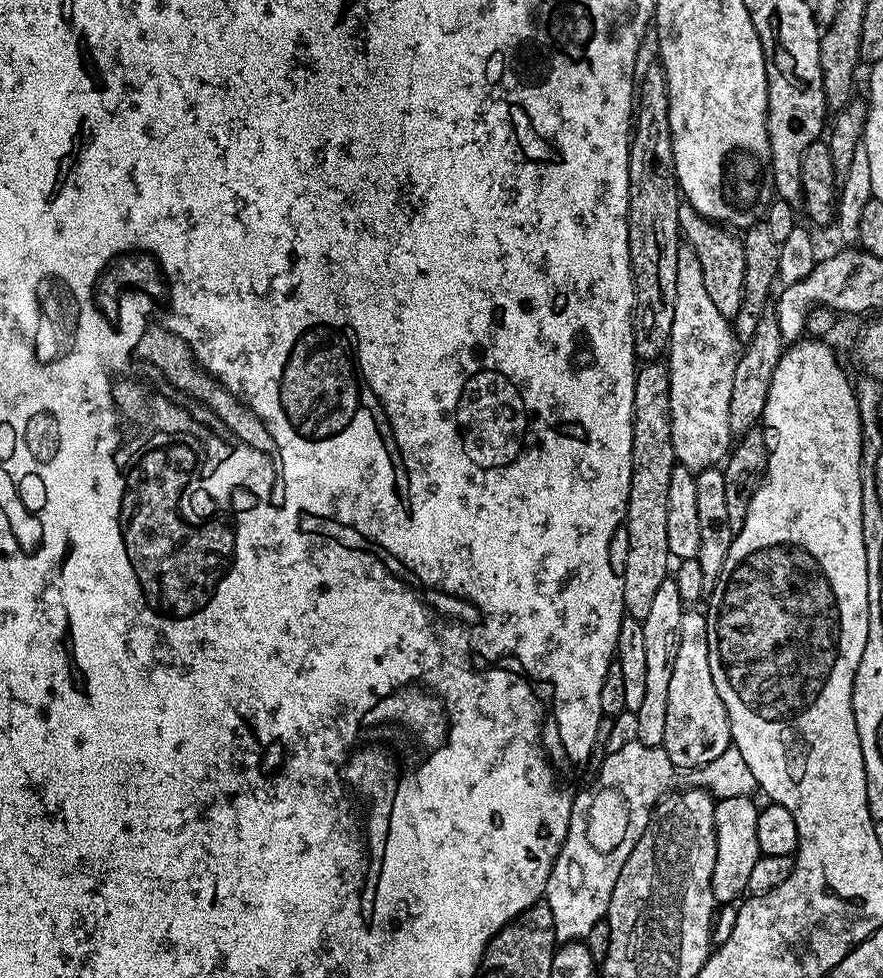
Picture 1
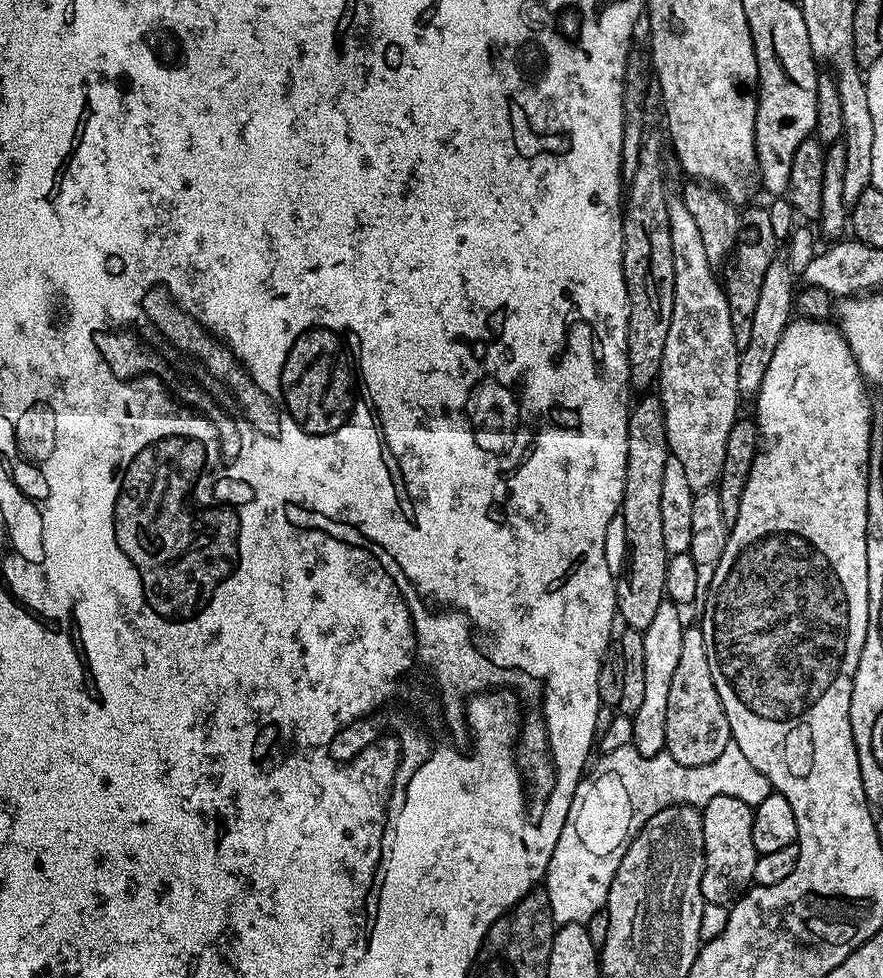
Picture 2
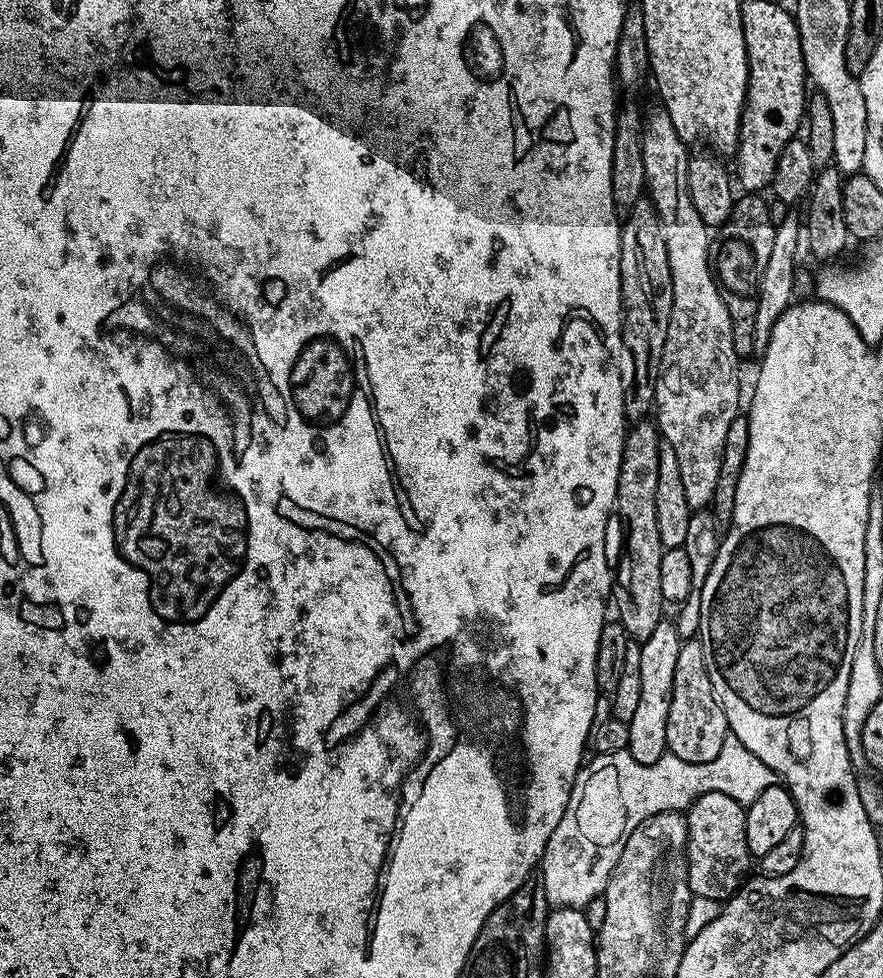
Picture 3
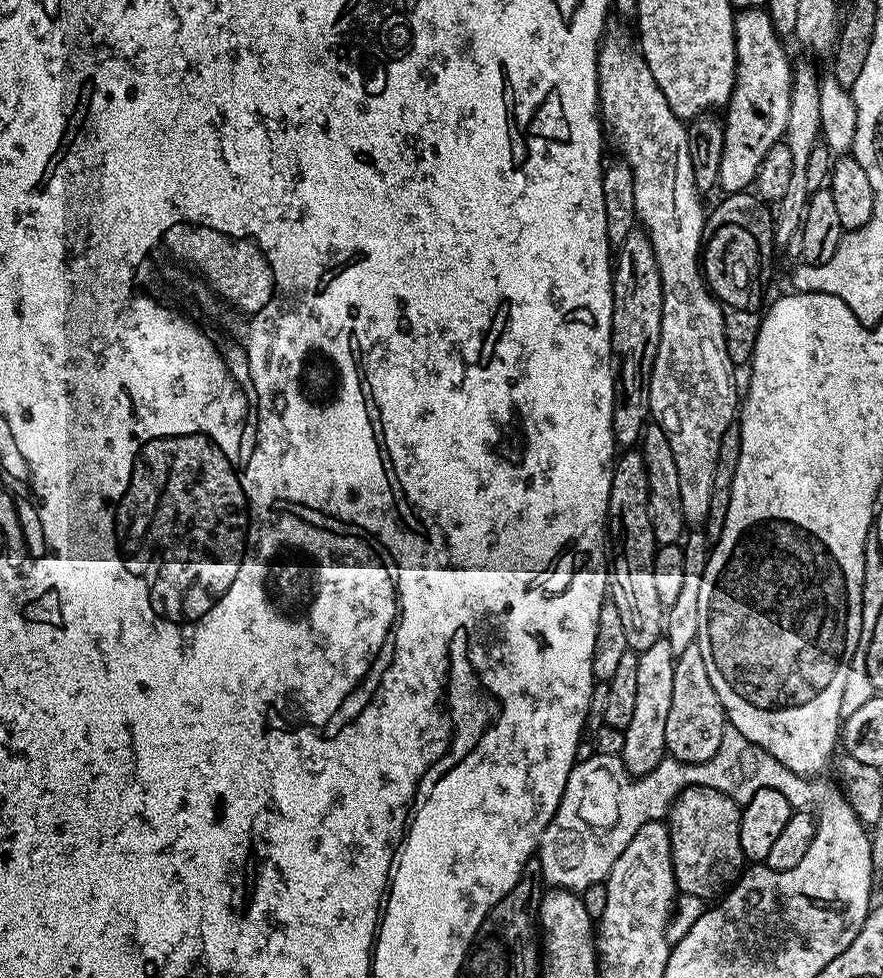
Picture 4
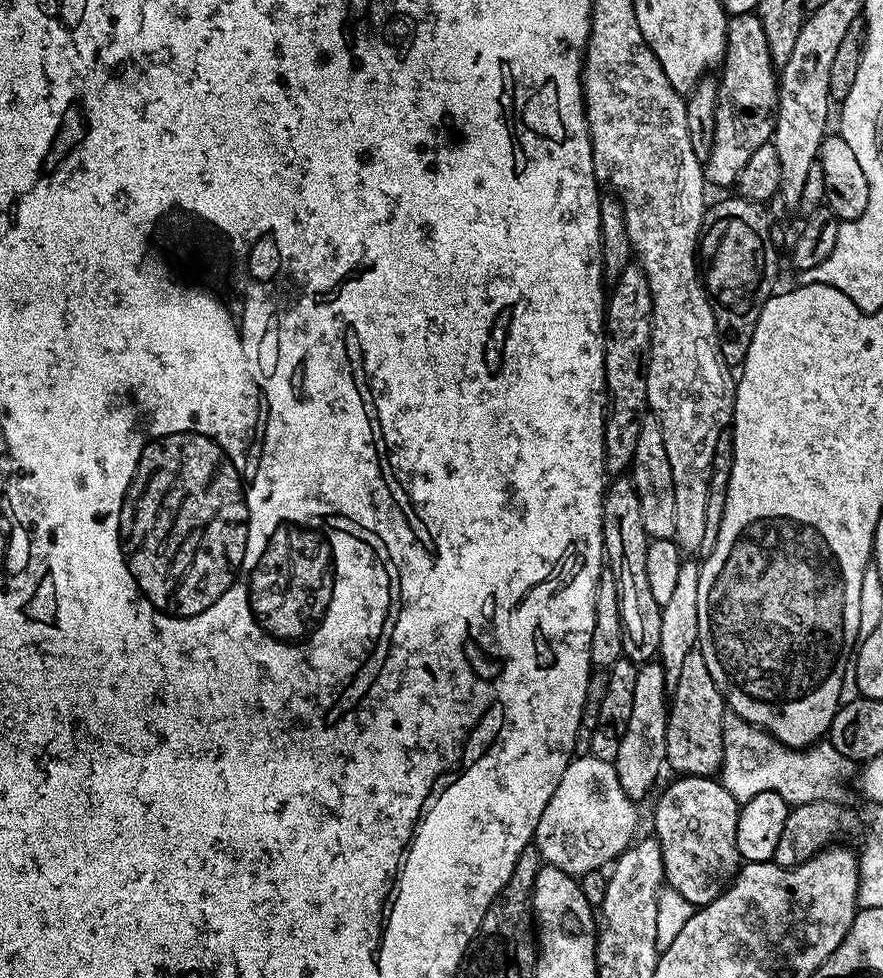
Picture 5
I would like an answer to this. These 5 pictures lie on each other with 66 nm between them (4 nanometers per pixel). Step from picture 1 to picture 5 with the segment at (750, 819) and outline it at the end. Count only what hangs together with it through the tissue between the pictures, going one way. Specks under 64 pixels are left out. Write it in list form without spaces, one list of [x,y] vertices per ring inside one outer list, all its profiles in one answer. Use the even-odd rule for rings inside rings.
[[[681,775],[656,800],[656,829],[654,835],[662,850],[664,878],[667,887],[677,892],[690,906],[703,906],[718,898],[736,879],[742,867],[738,850],[738,818],[741,805],[712,776]]]

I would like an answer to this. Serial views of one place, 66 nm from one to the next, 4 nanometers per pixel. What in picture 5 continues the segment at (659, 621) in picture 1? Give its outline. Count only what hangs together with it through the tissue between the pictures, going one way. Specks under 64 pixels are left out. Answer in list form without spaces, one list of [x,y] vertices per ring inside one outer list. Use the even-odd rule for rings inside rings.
[[[659,662],[639,665],[634,678],[634,706],[630,710],[630,722],[622,725],[618,758],[614,761],[618,782],[634,802],[640,802],[655,786],[660,776],[660,767],[665,767],[669,707],[670,685],[666,682],[664,668]]]

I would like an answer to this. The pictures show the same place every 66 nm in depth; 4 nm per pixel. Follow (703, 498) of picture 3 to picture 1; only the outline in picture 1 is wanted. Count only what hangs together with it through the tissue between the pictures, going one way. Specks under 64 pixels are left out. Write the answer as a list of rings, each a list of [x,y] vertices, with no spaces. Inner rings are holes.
[[[682,246],[678,250],[674,326],[670,330],[666,363],[670,374],[670,434],[674,454],[677,465],[693,474],[717,467],[734,443],[730,430],[730,390],[737,355],[738,343],[729,317],[714,306],[694,250]]]

